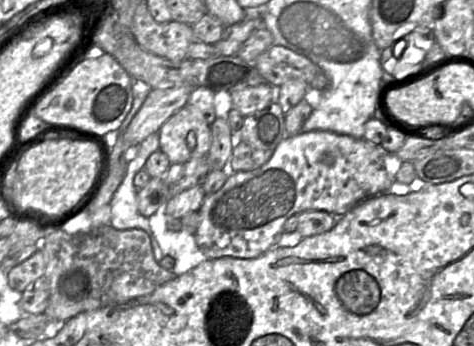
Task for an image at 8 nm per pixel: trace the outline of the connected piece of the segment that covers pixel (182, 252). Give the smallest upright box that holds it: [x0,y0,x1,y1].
[148,208,208,276]

